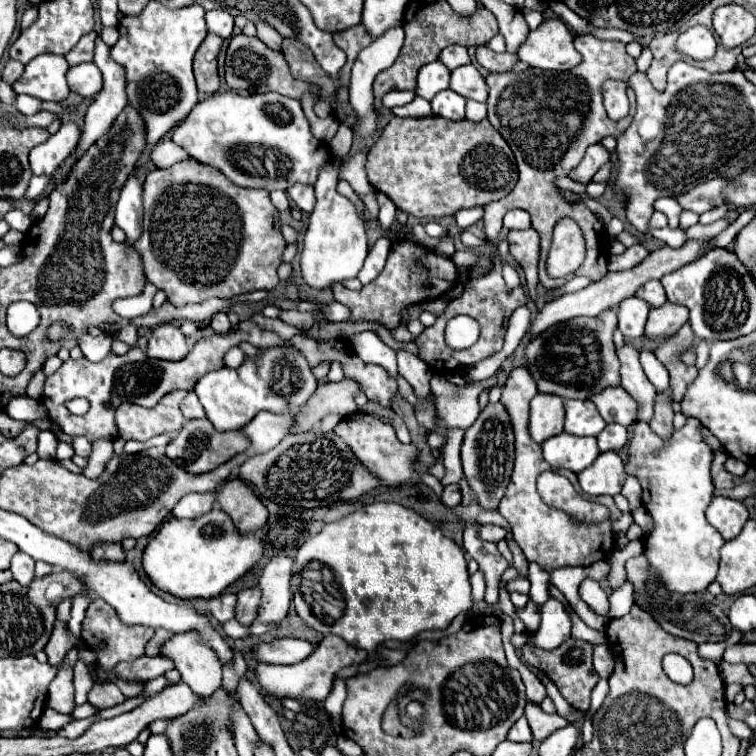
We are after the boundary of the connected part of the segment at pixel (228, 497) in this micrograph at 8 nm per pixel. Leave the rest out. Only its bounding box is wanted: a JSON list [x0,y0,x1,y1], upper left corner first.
[217,479,267,533]

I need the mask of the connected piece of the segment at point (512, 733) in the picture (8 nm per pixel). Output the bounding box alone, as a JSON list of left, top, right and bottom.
[507,717,533,741]

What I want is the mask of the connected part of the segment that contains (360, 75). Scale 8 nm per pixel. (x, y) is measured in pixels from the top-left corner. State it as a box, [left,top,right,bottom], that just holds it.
[349,25,405,137]

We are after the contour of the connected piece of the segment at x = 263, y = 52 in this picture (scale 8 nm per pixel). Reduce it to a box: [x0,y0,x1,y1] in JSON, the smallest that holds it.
[225,33,319,99]

